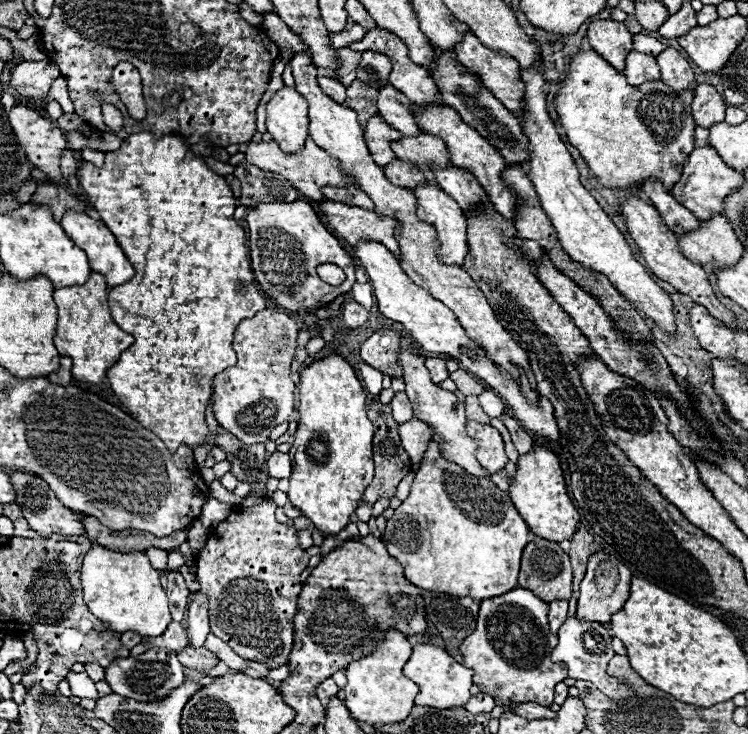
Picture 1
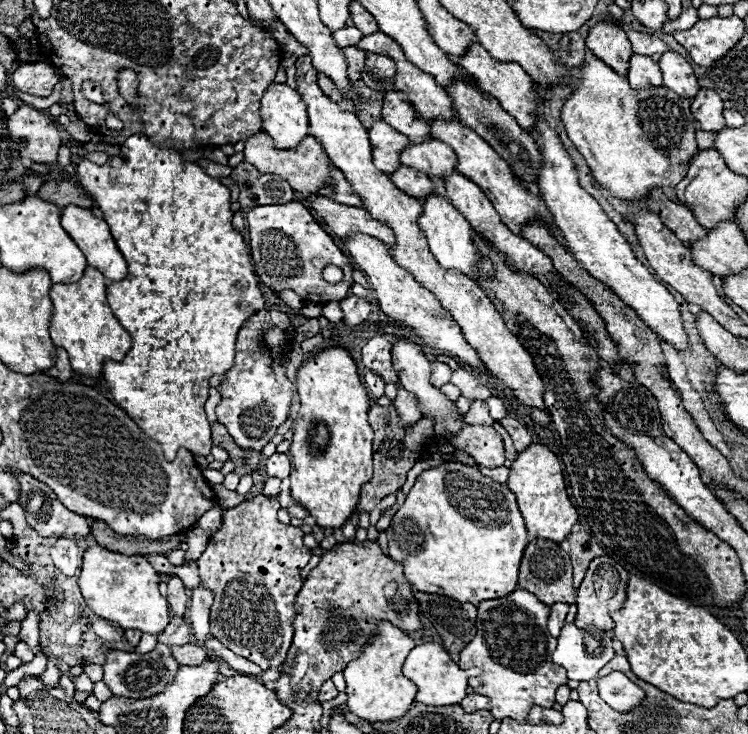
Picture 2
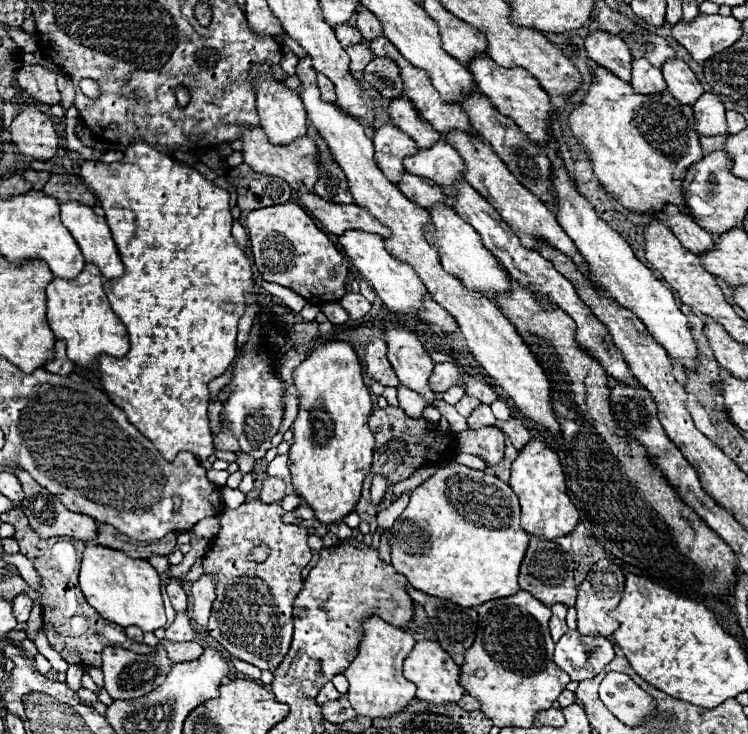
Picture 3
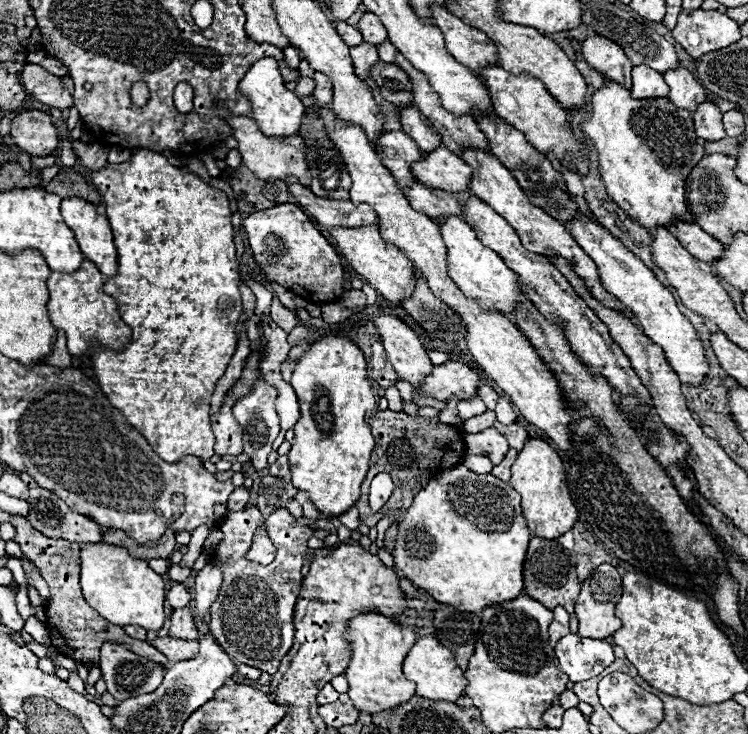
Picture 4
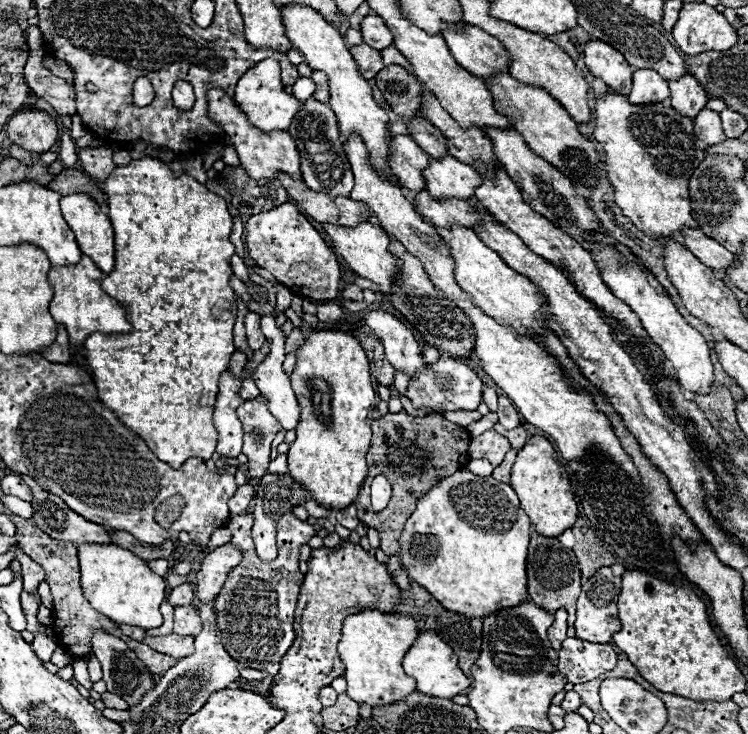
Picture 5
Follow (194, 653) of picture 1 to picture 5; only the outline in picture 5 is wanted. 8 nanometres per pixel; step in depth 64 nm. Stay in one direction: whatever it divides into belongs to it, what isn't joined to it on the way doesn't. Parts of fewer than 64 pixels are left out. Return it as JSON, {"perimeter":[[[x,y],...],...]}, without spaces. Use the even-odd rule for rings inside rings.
{"perimeter":[[[168,634],[168,636],[144,636],[142,640],[144,644],[148,644],[150,648],[154,648],[156,652],[168,654],[172,658],[184,658],[186,654],[194,652],[194,638],[182,638],[176,634]]]}

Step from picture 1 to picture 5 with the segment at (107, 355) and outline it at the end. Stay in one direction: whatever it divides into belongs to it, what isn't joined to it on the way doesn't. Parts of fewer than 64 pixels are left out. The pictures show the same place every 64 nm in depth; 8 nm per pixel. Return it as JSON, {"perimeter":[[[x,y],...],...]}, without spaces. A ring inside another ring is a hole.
{"perimeter":[[[84,256],[78,264],[74,266],[52,266],[48,272],[48,282],[54,288],[54,298],[50,302],[50,314],[58,324],[64,324],[70,336],[70,344],[74,348],[82,346],[84,340],[94,334],[126,334],[132,326],[126,320],[126,312],[122,306],[118,306],[108,294],[102,292],[100,288],[102,272],[94,266],[94,262]]]}

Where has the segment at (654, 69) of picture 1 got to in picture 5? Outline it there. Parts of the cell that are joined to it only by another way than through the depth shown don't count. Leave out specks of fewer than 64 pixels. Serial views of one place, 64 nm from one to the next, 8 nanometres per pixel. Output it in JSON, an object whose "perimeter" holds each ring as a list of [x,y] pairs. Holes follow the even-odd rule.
{"perimeter":[[[640,68],[634,72],[634,84],[632,92],[628,96],[630,104],[654,104],[654,102],[664,102],[670,96],[668,82],[656,74],[654,70]]]}

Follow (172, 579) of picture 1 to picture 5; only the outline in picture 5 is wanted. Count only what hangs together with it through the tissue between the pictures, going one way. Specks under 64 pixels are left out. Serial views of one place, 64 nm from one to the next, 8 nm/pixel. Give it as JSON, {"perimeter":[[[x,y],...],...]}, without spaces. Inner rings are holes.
{"perimeter":[[[182,584],[174,590],[170,590],[168,594],[168,602],[172,606],[186,606],[186,604],[192,604],[194,602],[194,590],[190,584]]]}

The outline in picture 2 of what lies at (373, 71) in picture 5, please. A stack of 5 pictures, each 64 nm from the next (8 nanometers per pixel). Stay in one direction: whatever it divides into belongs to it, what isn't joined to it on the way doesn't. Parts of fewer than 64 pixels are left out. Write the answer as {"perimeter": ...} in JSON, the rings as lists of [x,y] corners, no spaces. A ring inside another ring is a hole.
{"perimeter":[[[348,46],[348,48],[344,48],[344,54],[348,58],[348,78],[352,82],[360,80],[360,72],[366,62],[366,50],[360,50],[358,46]]]}

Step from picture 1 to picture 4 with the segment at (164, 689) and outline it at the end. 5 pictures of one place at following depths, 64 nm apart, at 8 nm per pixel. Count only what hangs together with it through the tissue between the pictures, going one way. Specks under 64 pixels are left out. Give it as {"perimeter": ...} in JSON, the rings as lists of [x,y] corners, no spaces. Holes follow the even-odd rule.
{"perimeter":[[[104,642],[100,646],[100,670],[108,692],[118,700],[128,700],[156,690],[166,668],[138,658],[122,644]]]}

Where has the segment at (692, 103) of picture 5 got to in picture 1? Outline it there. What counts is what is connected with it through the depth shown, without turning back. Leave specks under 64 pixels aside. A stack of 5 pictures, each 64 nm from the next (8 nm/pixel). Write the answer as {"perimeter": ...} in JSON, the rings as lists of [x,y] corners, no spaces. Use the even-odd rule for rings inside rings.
{"perimeter":[[[666,48],[662,54],[656,56],[656,62],[662,72],[662,82],[668,84],[672,90],[682,92],[682,90],[694,90],[696,80],[694,72],[688,64],[688,60],[674,48]]]}

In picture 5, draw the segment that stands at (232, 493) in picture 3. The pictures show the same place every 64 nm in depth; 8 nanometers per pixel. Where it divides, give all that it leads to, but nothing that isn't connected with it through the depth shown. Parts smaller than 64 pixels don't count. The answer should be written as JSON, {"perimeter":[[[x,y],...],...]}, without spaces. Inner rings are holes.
{"perimeter":[[[244,484],[244,486],[238,486],[236,494],[228,500],[228,508],[232,514],[242,514],[246,512],[250,500],[254,496],[254,490],[252,490],[252,484]]]}

